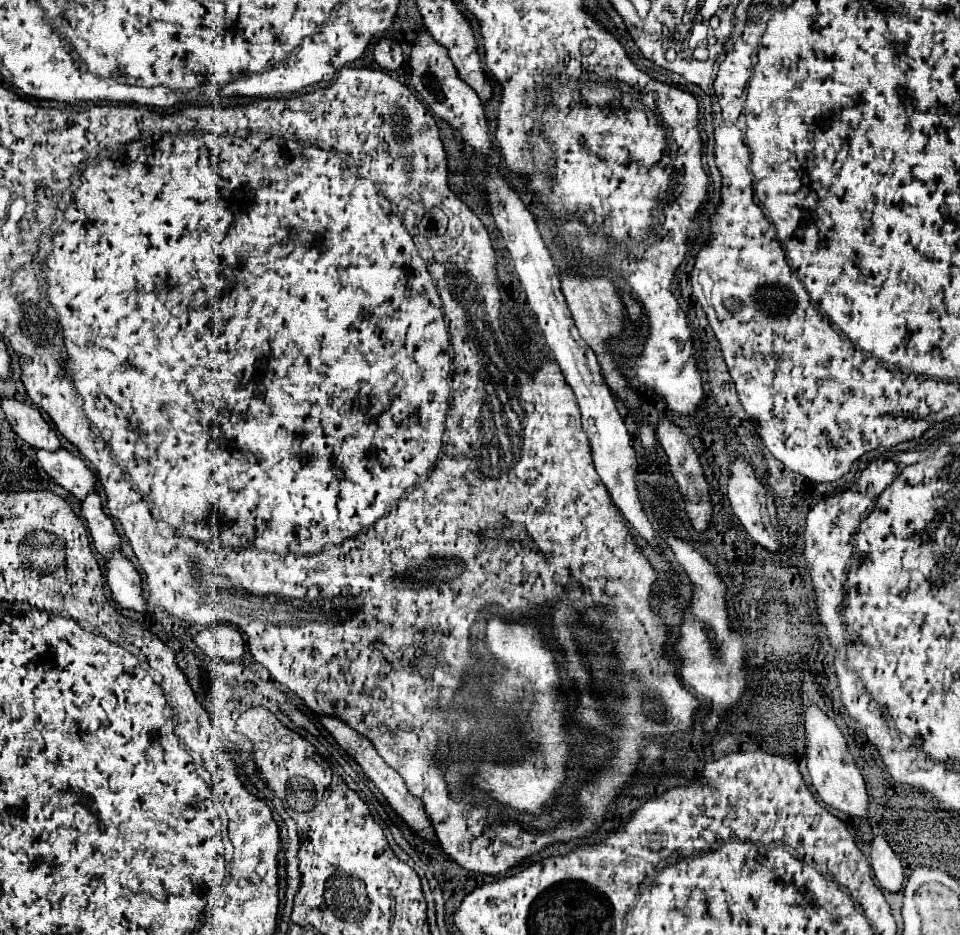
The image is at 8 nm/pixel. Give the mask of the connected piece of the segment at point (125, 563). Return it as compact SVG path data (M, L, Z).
M113 550L113 554L105 558L105 578L111 596L119 606L145 612L145 600L141 596L141 576L121 550Z

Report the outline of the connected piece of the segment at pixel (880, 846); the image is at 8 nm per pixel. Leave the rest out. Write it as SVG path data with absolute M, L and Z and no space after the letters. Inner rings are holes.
M873 836L873 840L869 842L869 858L879 884L891 892L901 890L905 878L903 866L883 836Z

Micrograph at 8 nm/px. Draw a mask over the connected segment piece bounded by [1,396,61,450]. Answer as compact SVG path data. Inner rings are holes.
M3 398L1 408L13 428L13 432L23 438L33 448L45 448L45 450L57 450L59 438L53 432L53 428L45 422L41 412L25 402L19 402L15 398Z

